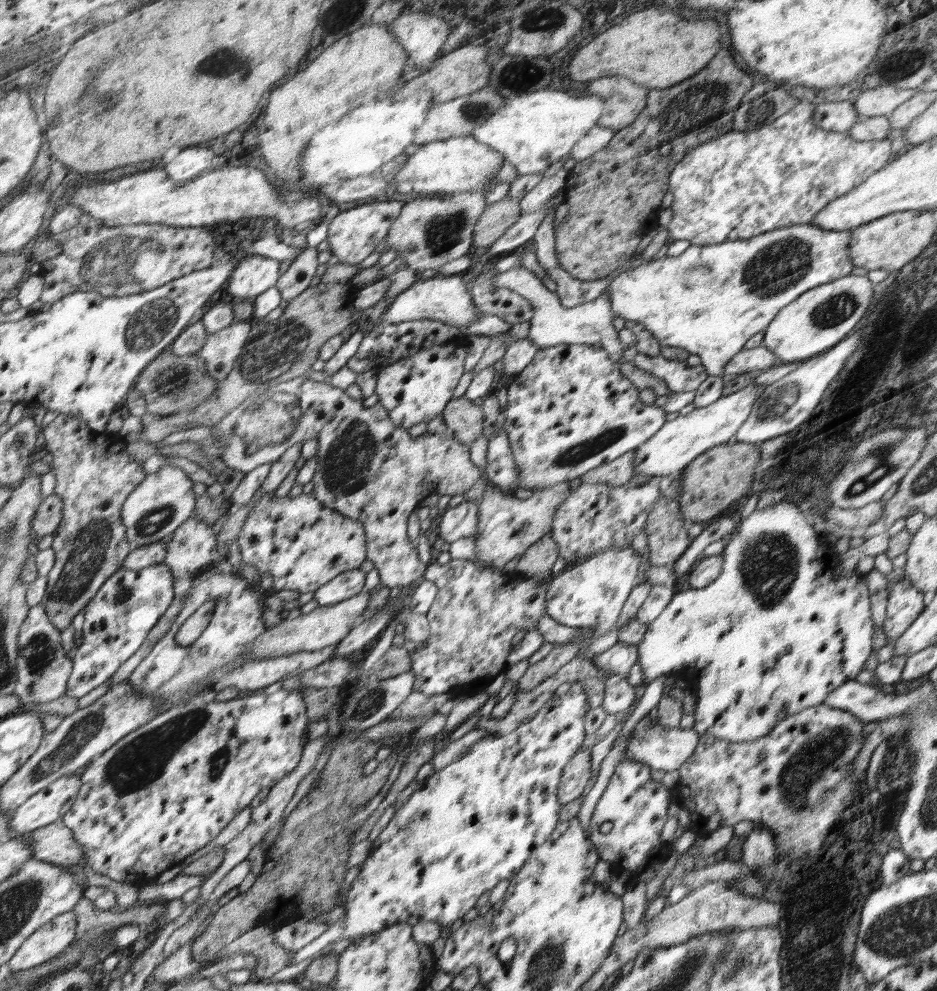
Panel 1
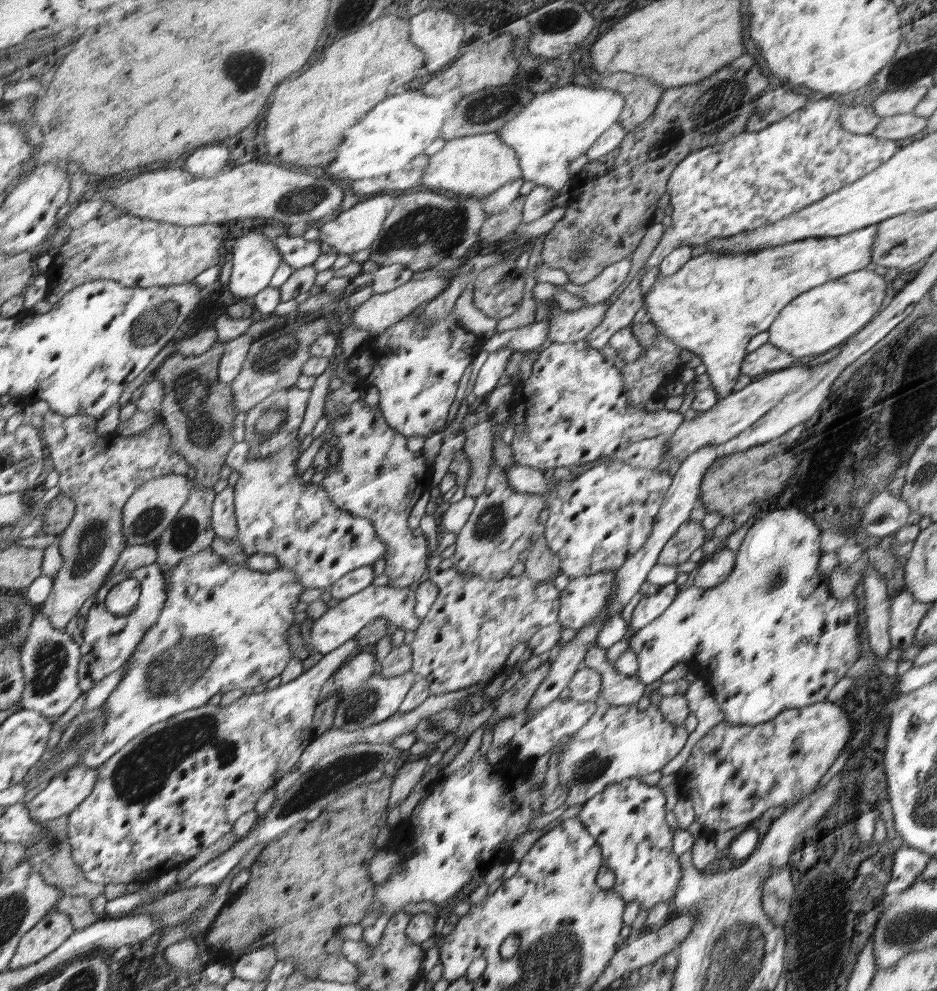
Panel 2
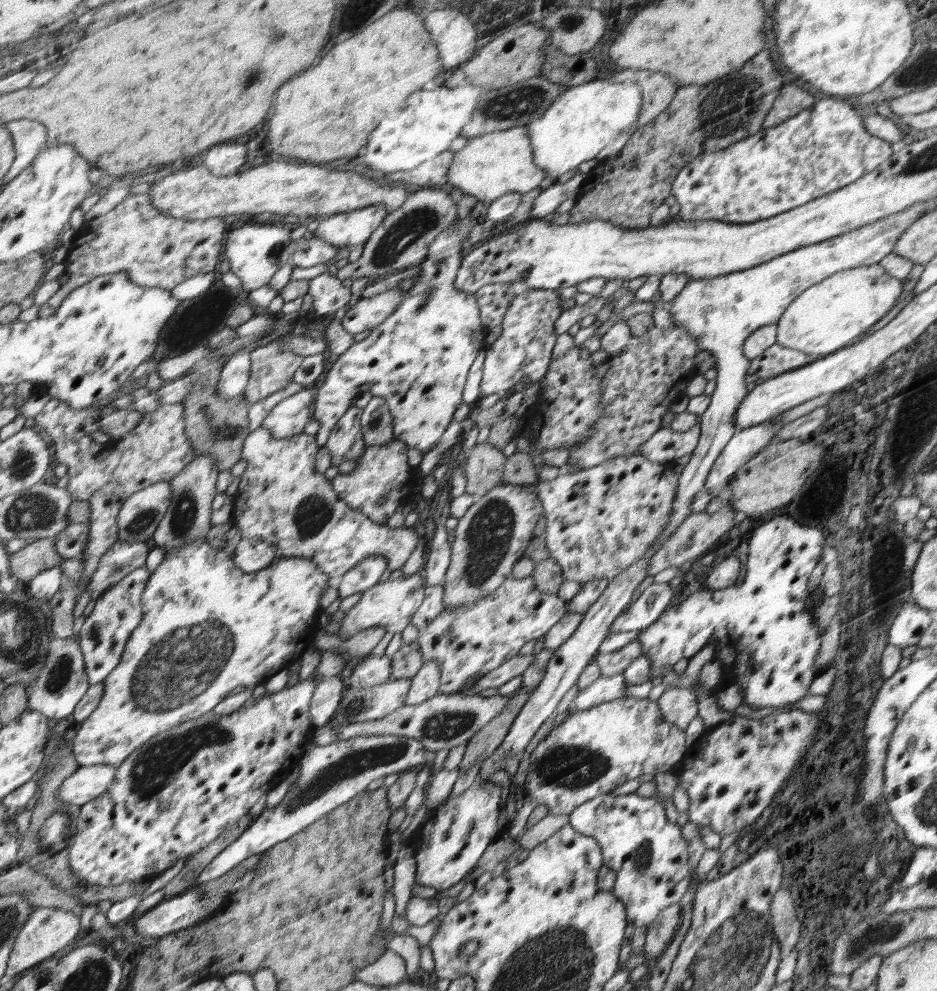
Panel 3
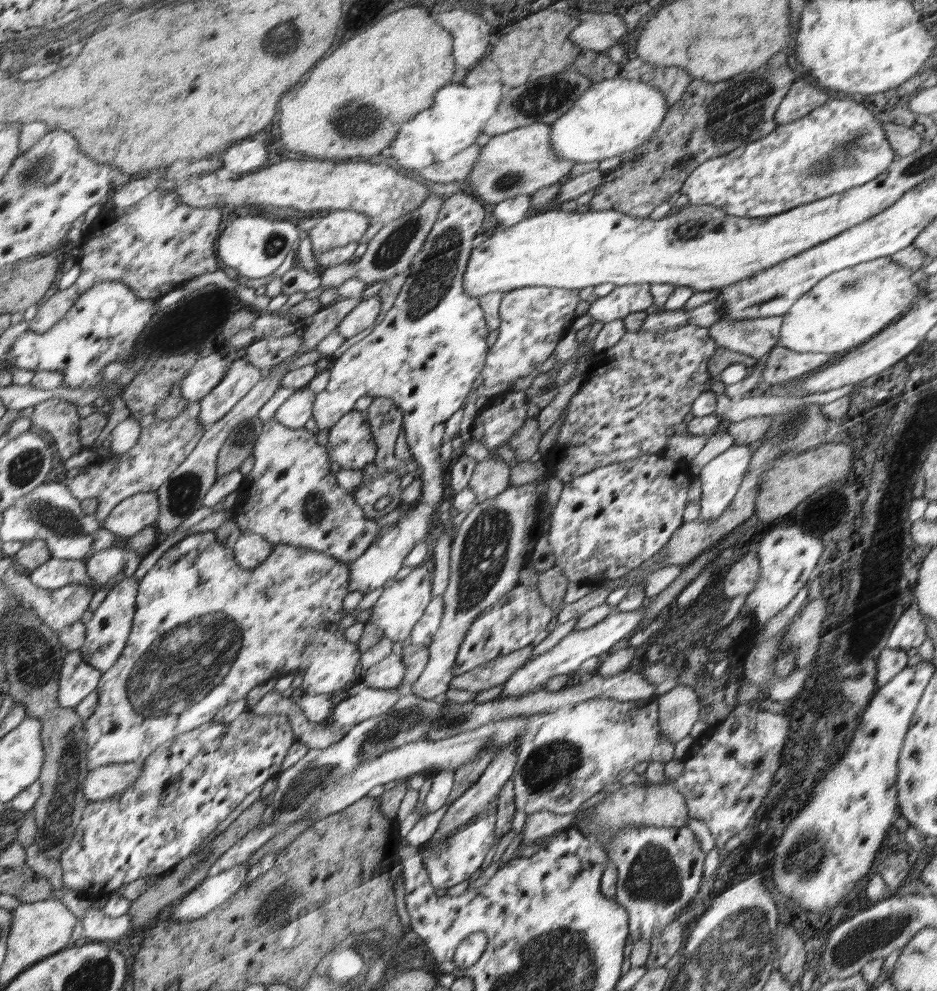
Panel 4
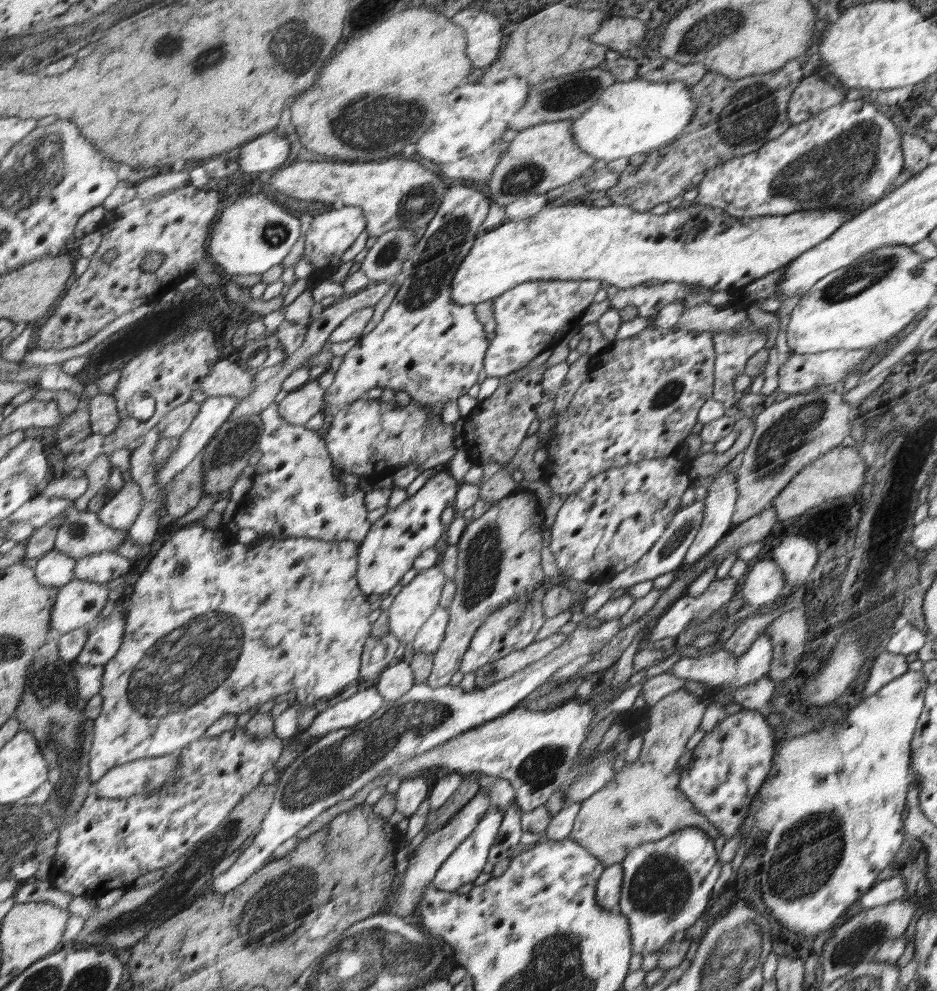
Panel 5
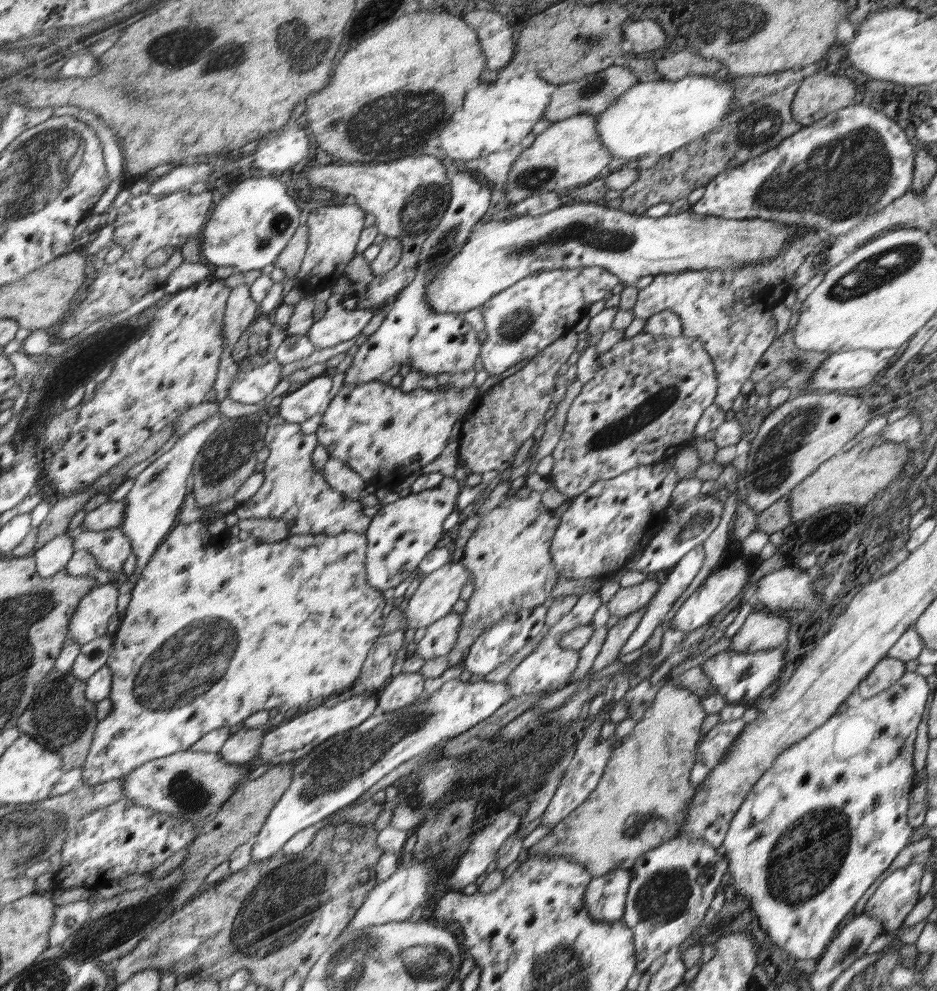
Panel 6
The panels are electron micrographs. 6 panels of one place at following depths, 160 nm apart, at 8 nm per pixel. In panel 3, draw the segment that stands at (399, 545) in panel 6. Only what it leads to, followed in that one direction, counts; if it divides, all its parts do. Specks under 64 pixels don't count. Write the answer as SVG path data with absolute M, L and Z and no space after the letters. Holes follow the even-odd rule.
M469 214L466 216L459 216L456 219L456 223L448 229L441 233L433 242L429 245L429 251L427 257L420 264L422 271L420 276L416 277L414 284L410 289L405 292L404 298L402 298L402 303L396 308L396 311L392 315L388 316L386 320L382 321L382 324L379 324L375 329L370 331L370 334L360 340L360 342L353 343L344 353L338 356L338 359L333 363L332 368L327 373L326 379L322 386L320 386L318 394L316 396L316 403L314 404L315 408L315 419L320 422L319 431L315 434L318 441L318 445L324 446L329 440L330 431L340 422L340 418L345 412L348 412L350 408L355 407L355 401L359 396L366 396L366 392L370 392L373 396L381 396L385 400L385 406L388 408L388 414L390 414L391 422L393 423L393 435L396 439L401 441L406 441L406 444L410 448L420 449L422 454L428 453L426 448L432 448L436 444L436 440L442 436L442 432L446 430L448 422L452 420L454 416L454 410L458 408L458 404L462 401L462 388L464 388L464 382L466 382L466 376L468 376L468 370L474 362L474 358L478 356L478 352L483 350L482 344L484 344L484 334L482 334L482 320L481 320L481 310L480 306L477 304L477 298L474 293L468 293L464 290L458 290L456 287L456 278L457 272L461 268L462 258L462 238L466 234L464 226L466 226L466 220L472 220L472 217L469 217ZM370 556L358 563L353 570L345 572L338 587L338 598L346 598L352 594L363 593L368 588L380 583L380 576L387 568L385 556Z

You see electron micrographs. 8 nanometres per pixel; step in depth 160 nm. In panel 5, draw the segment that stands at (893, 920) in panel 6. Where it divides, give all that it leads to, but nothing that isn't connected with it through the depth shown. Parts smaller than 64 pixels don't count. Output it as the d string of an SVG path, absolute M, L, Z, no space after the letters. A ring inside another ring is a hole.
M901 876L888 878L870 887L870 890L862 896L860 904L864 909L871 909L892 903L896 899L912 900L912 896L909 895L909 892L906 892L905 880Z

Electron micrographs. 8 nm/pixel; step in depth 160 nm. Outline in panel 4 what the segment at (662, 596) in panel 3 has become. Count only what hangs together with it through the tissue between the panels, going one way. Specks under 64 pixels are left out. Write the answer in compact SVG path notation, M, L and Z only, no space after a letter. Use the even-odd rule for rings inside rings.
M643 606L631 611L617 611L586 630L573 631L550 651L540 654L534 660L529 660L519 671L515 671L510 676L510 679L502 684L504 690L494 700L520 698L524 694L542 688L544 682L548 678L552 678L552 676L574 674L584 661L604 657L611 647L632 634L632 630L635 630L639 626L643 614L645 614L645 607Z

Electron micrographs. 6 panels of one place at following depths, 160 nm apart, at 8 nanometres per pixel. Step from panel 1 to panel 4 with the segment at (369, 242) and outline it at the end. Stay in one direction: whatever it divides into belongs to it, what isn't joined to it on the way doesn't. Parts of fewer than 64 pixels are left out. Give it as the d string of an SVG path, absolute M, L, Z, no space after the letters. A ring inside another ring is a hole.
M349 209L334 211L320 218L318 224L308 232L314 253L326 252L358 242L369 228L369 216Z

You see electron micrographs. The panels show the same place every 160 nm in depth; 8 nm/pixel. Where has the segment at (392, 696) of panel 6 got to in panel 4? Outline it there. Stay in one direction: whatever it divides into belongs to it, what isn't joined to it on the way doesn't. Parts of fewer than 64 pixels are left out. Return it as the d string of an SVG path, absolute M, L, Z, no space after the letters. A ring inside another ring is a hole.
M391 653L380 663L374 664L372 668L361 671L359 682L368 688L398 689L405 676L406 666L403 656Z

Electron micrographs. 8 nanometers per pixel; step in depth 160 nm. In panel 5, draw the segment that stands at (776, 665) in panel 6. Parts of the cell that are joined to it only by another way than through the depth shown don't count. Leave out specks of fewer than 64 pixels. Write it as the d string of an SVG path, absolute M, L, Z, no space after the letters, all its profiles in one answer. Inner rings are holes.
M762 634L738 659L724 648L709 655L700 656L697 660L691 657L679 657L670 670L670 675L678 679L699 681L717 692L723 691L725 693L730 689L756 684L758 680L766 678L766 674L770 670L770 660L772 660L772 642L766 634Z

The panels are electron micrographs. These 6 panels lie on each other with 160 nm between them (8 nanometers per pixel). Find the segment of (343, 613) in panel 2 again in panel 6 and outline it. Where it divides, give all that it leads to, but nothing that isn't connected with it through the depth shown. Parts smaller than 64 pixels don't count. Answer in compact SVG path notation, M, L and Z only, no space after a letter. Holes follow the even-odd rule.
M450 562L424 575L409 598L406 612L403 612L407 628L417 630L430 626L452 612L453 604L460 598L460 590L468 578L472 578L469 568L460 562Z

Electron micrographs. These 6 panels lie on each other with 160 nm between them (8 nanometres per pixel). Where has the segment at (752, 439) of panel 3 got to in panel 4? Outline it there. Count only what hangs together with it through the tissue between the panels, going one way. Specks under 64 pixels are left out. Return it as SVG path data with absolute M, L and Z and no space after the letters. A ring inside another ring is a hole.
M733 444L707 463L696 476L702 483L701 521L713 521L735 497L752 458L753 445Z

